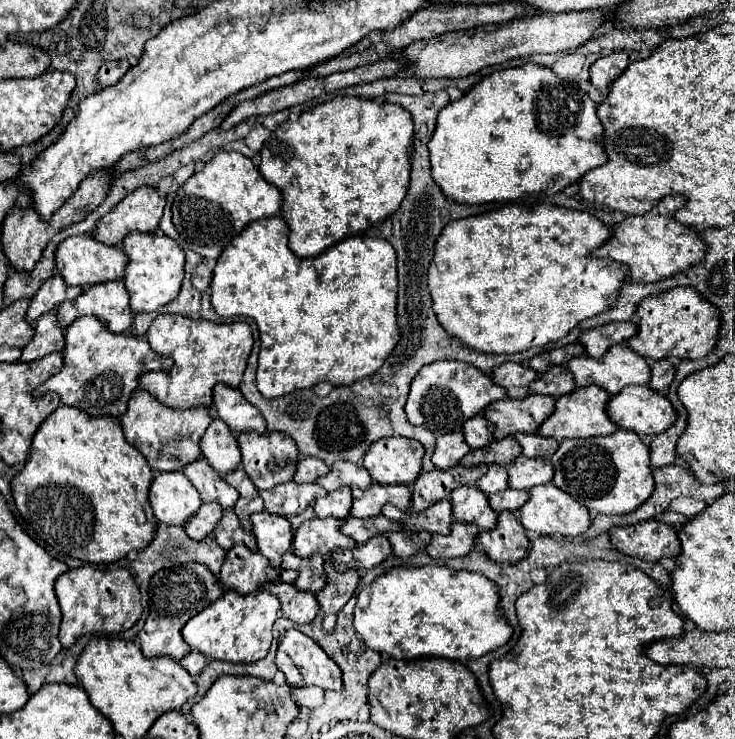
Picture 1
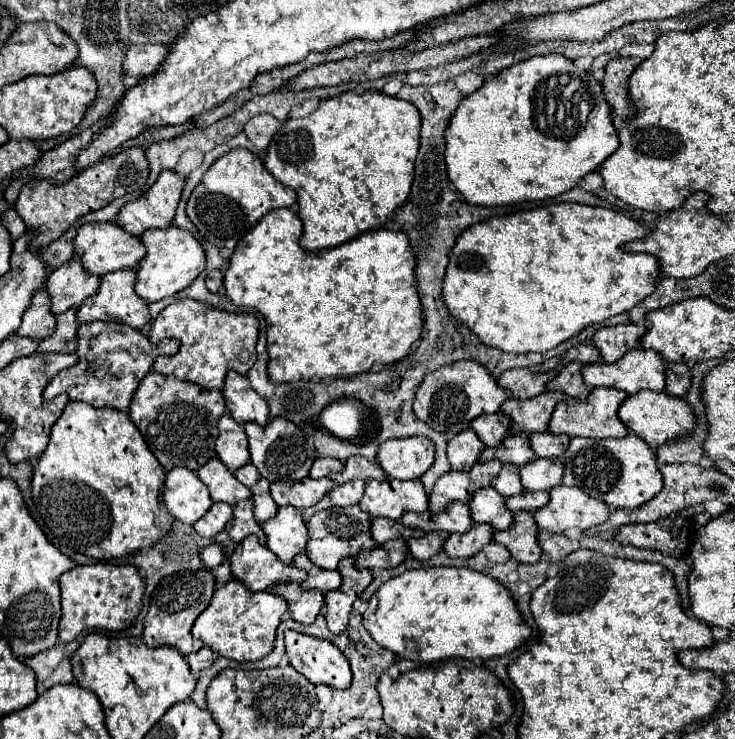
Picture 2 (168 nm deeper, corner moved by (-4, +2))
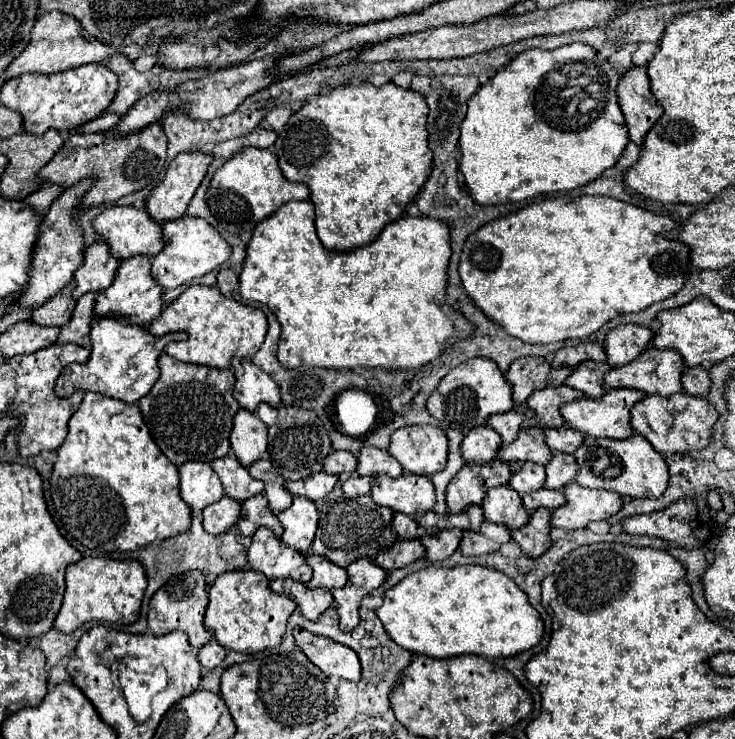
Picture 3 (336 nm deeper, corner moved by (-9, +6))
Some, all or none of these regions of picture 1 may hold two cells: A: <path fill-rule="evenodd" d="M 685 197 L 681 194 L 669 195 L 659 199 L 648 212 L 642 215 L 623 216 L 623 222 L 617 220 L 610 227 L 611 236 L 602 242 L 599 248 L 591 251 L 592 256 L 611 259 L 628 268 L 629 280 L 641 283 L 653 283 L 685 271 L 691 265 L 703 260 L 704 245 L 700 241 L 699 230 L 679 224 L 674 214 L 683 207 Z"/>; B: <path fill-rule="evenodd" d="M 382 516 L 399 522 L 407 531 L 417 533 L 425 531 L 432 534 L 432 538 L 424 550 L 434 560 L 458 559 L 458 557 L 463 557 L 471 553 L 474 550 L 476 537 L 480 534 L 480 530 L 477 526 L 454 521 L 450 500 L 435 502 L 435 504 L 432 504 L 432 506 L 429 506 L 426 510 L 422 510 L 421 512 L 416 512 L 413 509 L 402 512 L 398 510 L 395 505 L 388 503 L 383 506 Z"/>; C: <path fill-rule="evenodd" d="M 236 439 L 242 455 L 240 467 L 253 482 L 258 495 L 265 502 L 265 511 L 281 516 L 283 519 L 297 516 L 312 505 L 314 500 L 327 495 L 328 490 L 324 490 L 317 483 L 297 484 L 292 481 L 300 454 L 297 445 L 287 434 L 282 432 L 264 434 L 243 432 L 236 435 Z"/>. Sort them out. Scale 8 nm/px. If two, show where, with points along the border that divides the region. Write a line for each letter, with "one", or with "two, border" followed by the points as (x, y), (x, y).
A: one
B: two, border (454, 521), (450, 525), (448, 533), (436, 532), (432, 534)
C: two, border (291, 481), (288, 480), (269, 489), (258, 491)

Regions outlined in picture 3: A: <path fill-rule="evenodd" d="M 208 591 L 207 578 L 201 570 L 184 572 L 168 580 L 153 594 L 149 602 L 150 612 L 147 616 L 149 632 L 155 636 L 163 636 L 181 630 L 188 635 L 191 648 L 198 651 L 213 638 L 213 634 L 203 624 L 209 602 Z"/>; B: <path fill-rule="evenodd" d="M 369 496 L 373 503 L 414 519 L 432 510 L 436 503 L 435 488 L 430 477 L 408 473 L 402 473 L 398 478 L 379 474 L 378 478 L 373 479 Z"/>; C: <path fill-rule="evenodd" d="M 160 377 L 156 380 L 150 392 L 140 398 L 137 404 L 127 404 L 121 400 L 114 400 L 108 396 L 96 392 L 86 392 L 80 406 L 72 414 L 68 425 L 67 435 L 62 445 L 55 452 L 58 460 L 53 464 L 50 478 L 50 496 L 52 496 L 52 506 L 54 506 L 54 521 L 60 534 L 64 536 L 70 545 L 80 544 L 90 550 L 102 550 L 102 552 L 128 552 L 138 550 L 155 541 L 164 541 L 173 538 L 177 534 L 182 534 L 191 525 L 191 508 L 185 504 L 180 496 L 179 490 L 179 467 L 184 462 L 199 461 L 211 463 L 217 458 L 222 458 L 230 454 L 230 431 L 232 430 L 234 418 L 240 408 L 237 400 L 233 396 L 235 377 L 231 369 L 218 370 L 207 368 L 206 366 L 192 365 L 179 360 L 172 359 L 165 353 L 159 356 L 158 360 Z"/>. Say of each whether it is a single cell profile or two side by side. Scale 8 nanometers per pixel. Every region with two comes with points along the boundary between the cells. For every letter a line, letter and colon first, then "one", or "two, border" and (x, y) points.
A: one
B: one
C: two, border (137, 404), (143, 422), (153, 441), (178, 467)

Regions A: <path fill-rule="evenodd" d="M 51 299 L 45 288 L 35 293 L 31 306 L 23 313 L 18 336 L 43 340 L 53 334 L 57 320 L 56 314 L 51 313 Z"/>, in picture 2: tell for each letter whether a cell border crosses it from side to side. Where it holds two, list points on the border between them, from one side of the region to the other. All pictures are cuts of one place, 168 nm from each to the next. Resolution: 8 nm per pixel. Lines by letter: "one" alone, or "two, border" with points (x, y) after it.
A: one

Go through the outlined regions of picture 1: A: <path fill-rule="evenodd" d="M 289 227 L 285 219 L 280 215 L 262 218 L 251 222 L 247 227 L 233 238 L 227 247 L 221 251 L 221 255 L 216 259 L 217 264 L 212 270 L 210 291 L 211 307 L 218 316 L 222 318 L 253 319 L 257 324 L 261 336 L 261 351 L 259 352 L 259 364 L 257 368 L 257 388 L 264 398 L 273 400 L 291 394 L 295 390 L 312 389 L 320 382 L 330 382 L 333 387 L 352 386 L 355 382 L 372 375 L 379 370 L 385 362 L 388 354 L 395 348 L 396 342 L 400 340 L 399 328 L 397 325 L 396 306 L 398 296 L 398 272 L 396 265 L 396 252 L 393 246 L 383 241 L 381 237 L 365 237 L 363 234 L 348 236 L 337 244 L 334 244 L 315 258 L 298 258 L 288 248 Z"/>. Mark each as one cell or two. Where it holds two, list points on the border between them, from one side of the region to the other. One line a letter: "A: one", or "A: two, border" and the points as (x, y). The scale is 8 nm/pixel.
A: one

